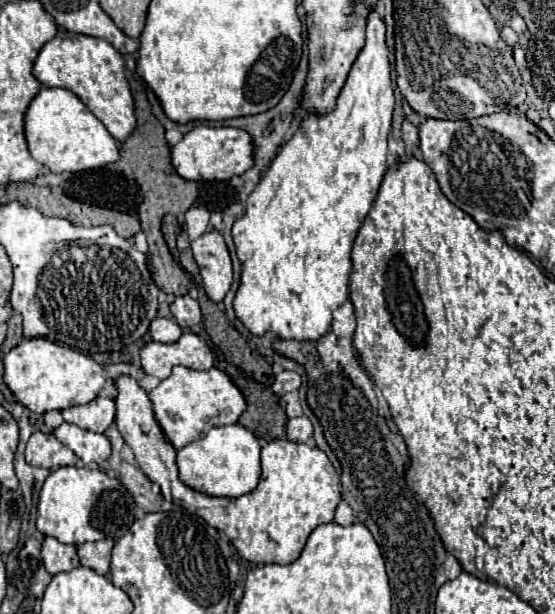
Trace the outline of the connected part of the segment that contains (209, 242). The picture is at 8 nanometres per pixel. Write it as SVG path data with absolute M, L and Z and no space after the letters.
M212 230L192 240L192 252L200 268L206 296L212 302L222 302L232 284L232 262L222 234Z

